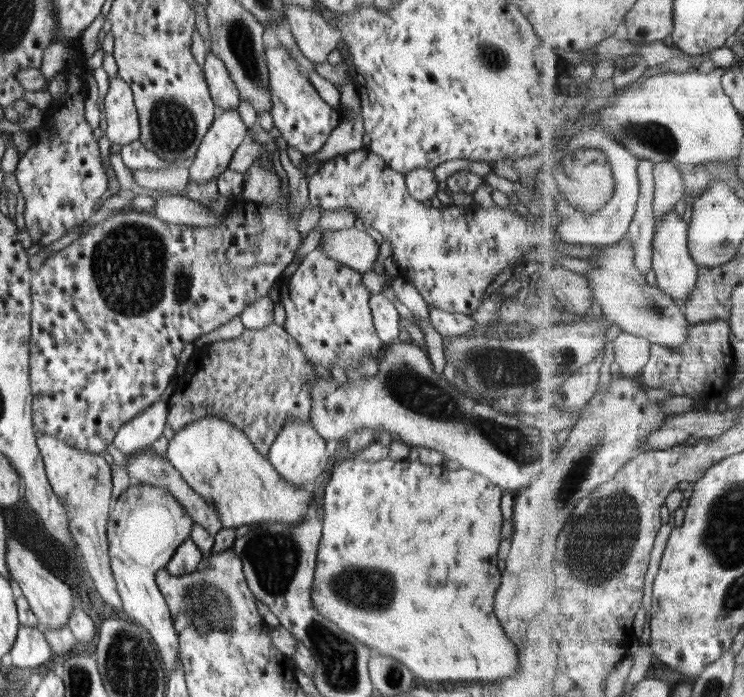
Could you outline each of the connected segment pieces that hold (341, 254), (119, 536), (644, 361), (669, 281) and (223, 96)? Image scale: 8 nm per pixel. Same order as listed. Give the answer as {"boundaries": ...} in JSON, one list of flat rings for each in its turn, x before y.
{"boundaries":[[[356,227,323,229,319,246,328,257,361,273,372,271,378,260,379,244,366,231]],[[148,484,130,485,124,490,118,496,114,511,109,514,107,520,108,555,110,555,116,588,120,599,122,599,123,612,134,623,148,630,167,675,178,666,180,661,178,656,179,638,166,600,156,584,156,571,166,569,172,555,176,553,176,549,190,537,193,523,190,515,186,514,184,507,167,488]],[[624,330,614,340,614,345,617,347,617,362,622,364,624,375,641,378,644,369,652,361,652,340]],[[670,212,668,216,664,216,664,219,659,222,654,249,656,249,654,270,658,277,659,288,670,294,680,304,685,305,699,286,702,269,691,250,691,224,688,224,683,216,678,216,676,212]],[[211,51,206,54,203,72,214,104,222,110,237,110,240,92,234,87,222,60]]]}

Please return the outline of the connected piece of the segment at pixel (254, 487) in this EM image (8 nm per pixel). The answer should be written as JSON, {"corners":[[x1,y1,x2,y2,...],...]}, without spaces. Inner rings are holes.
{"corners":[[218,417,202,418,175,433,168,443,166,458,180,472,180,476,186,480,186,484,192,490,196,490,196,494,202,496,208,504,214,506,214,510,222,522,222,529,264,522,292,526,292,524,300,524,306,520,308,506,313,500,310,485,299,488,288,483,276,472,267,457,262,456,256,450,256,446,248,440,248,436,244,432]]}

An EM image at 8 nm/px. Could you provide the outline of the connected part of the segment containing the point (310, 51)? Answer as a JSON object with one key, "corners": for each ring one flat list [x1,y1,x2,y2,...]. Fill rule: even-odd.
{"corners":[[285,4,284,8,286,23,302,54,313,63,328,62,328,54,342,41,340,31,320,13,292,4]]}

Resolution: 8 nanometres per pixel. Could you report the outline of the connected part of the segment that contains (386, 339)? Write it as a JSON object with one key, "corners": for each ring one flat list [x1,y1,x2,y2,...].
{"corners":[[381,293,374,294,369,299,369,306,373,317,373,324,376,332,382,340,383,344,390,345,395,341,399,341,401,327,399,316,394,304,384,298]]}

